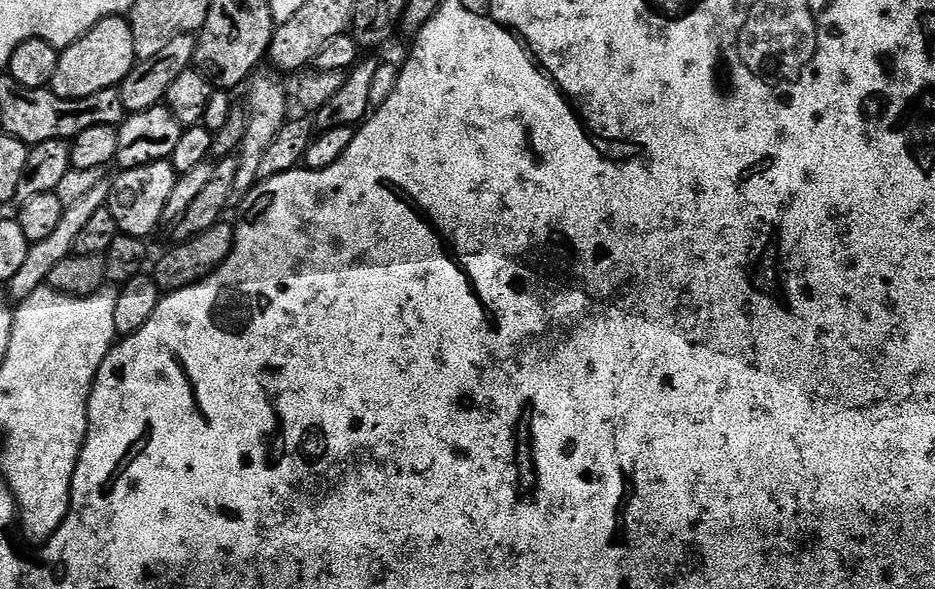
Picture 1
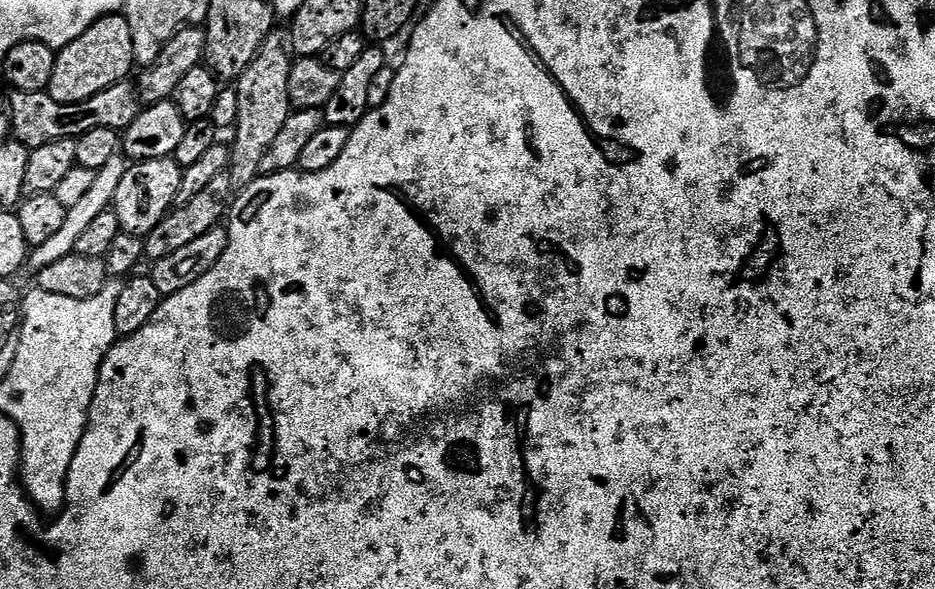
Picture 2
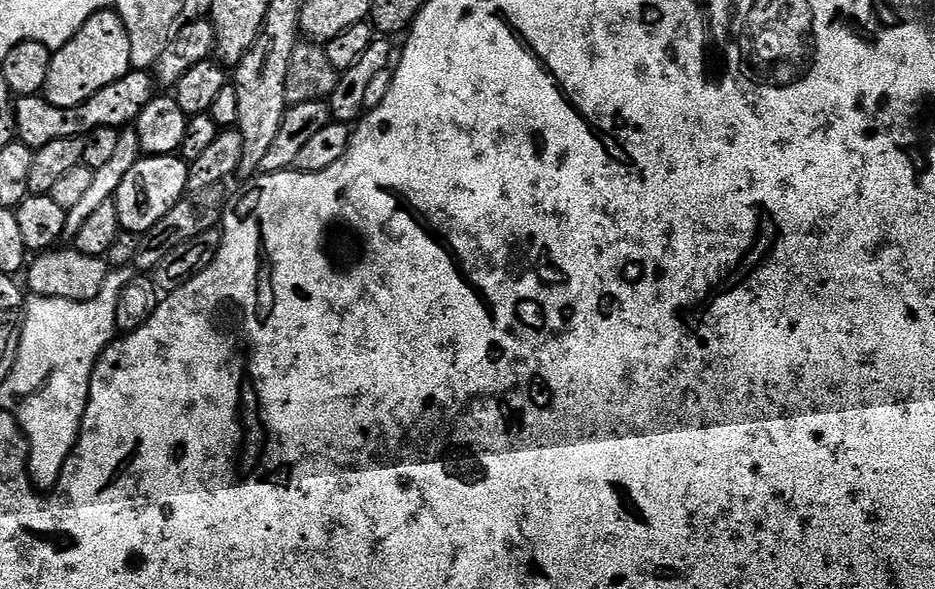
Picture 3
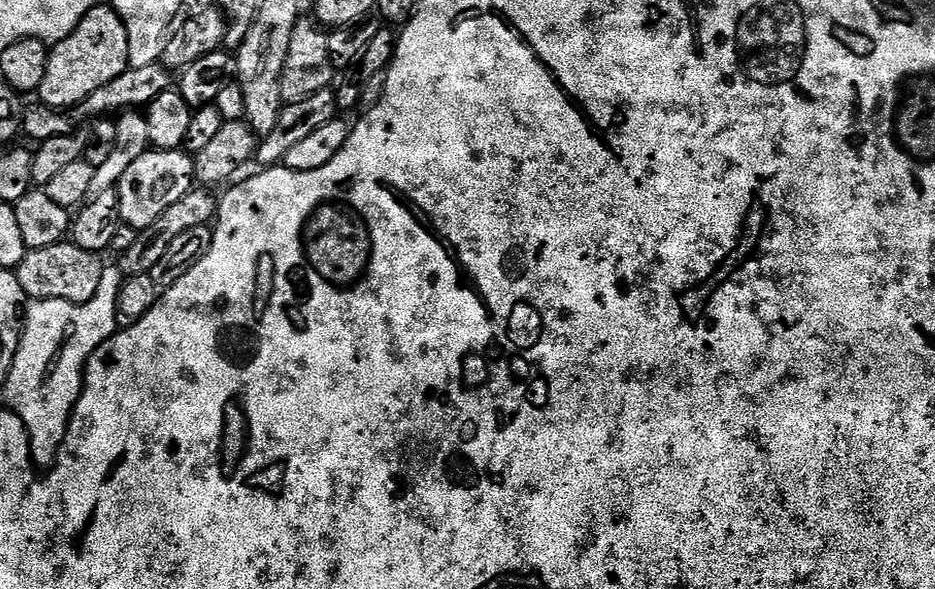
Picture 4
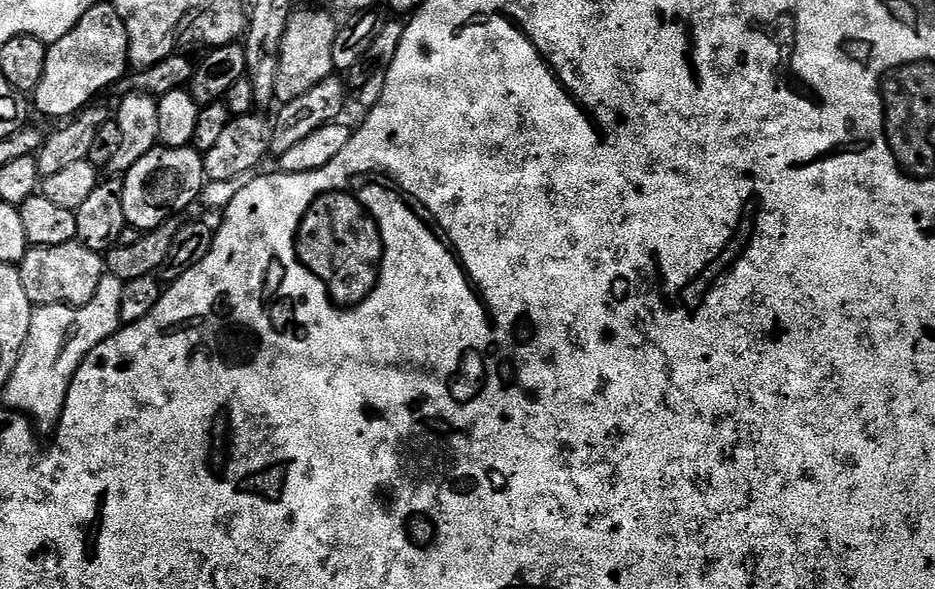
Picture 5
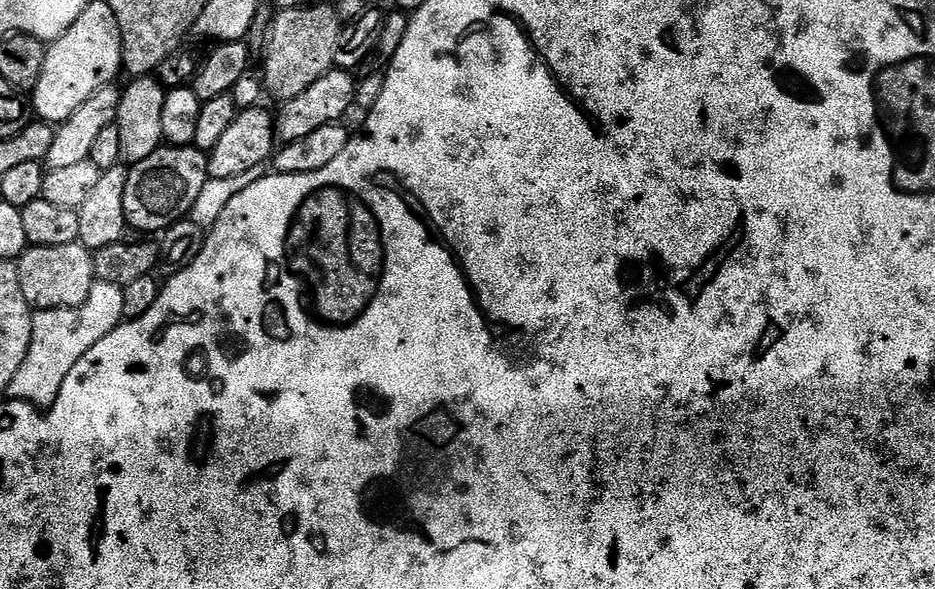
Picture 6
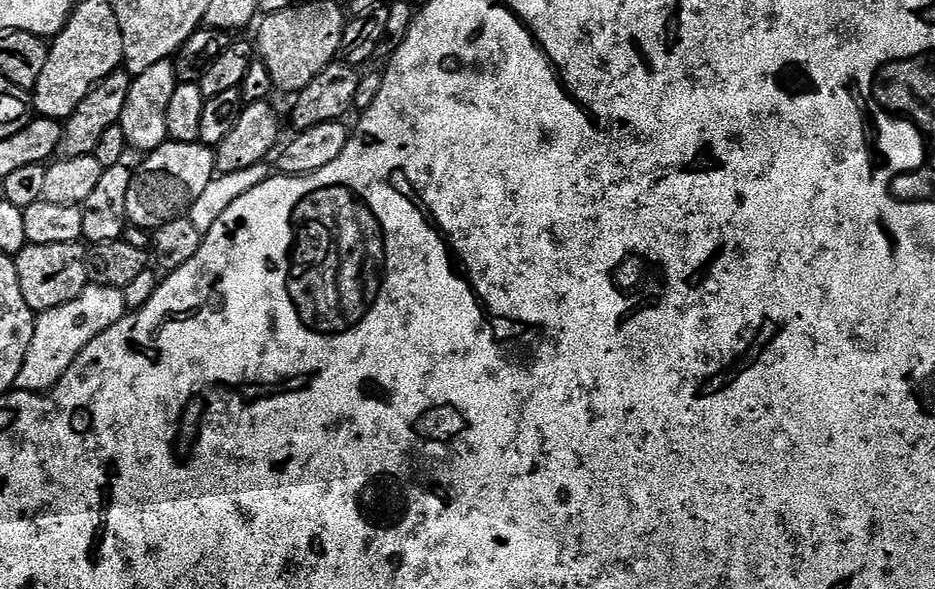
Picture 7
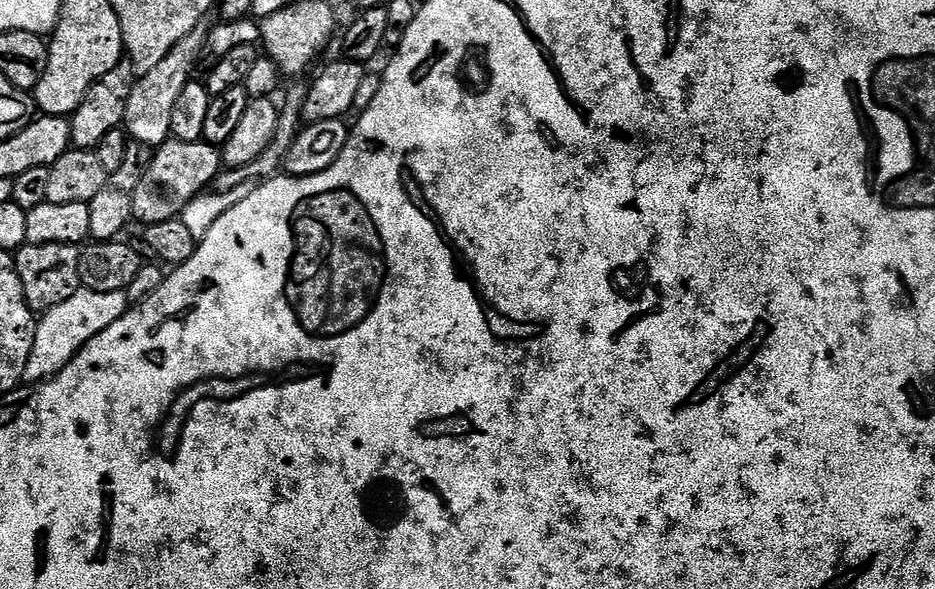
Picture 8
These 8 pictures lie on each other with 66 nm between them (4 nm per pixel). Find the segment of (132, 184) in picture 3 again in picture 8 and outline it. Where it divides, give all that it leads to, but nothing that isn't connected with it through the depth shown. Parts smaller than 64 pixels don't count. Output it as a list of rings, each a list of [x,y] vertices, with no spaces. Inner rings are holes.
[[[169,138],[153,151],[150,166],[142,174],[138,190],[134,190],[133,217],[141,220],[144,226],[177,219],[184,207],[203,193],[221,171],[222,152],[217,145],[203,142],[191,144]]]

